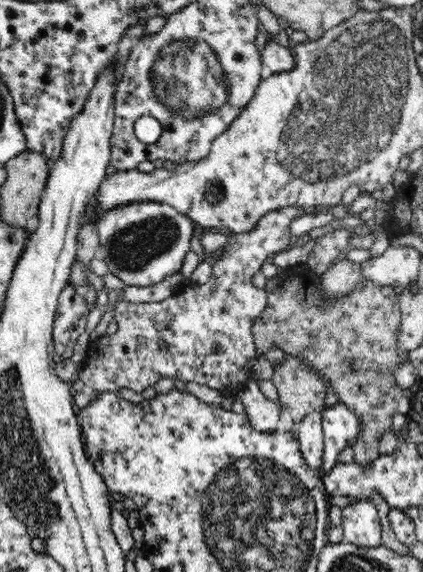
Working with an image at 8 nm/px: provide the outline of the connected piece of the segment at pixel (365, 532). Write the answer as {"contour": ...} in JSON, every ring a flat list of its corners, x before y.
{"contour":[[356,499,342,509,343,541,358,547,378,547,382,544,380,517,370,500]]}

